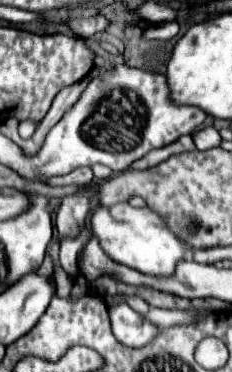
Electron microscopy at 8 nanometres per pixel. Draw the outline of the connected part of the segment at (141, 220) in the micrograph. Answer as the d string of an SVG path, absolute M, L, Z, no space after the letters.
M127 202L115 204L113 208L99 206L91 216L91 232L107 256L143 274L169 276L175 264L191 254L191 250L181 240L177 240L169 228L165 228L165 222L153 214L153 210L133 208Z

